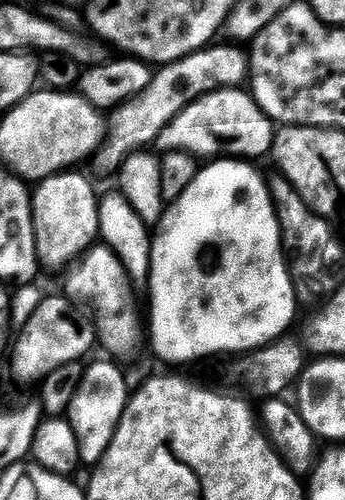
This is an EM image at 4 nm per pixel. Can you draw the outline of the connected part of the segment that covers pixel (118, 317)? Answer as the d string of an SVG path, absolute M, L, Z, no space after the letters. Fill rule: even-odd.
M92 245L66 268L65 273L67 273L67 280L64 281L64 289L62 288L62 290L65 292L66 298L72 301L82 301L84 304L92 303L95 306L93 319L97 324L97 339L101 347L103 343L104 349L111 354L108 356L119 357L115 355L133 354L139 347L137 339L139 335L139 315L133 305L131 293L128 290L131 287L130 280L127 278L127 274L116 255L106 245Z

